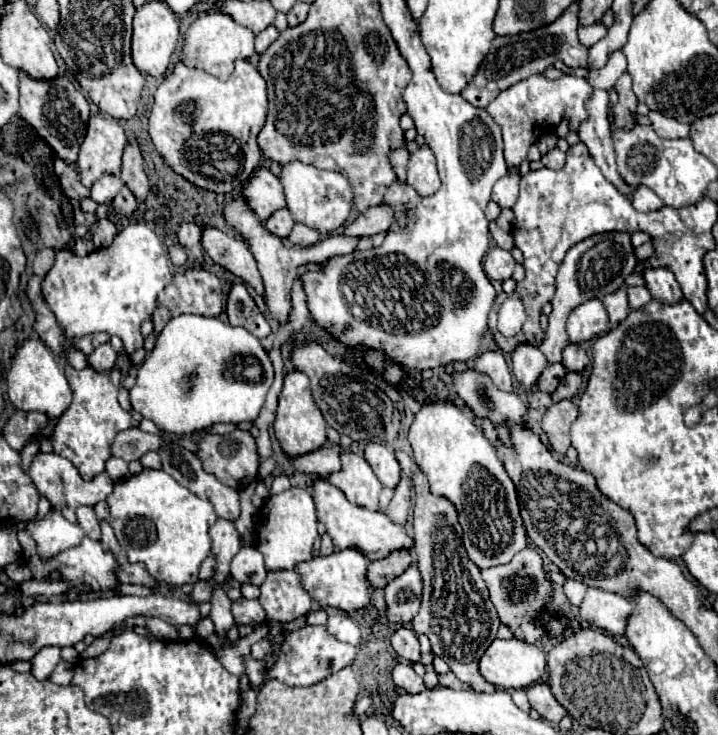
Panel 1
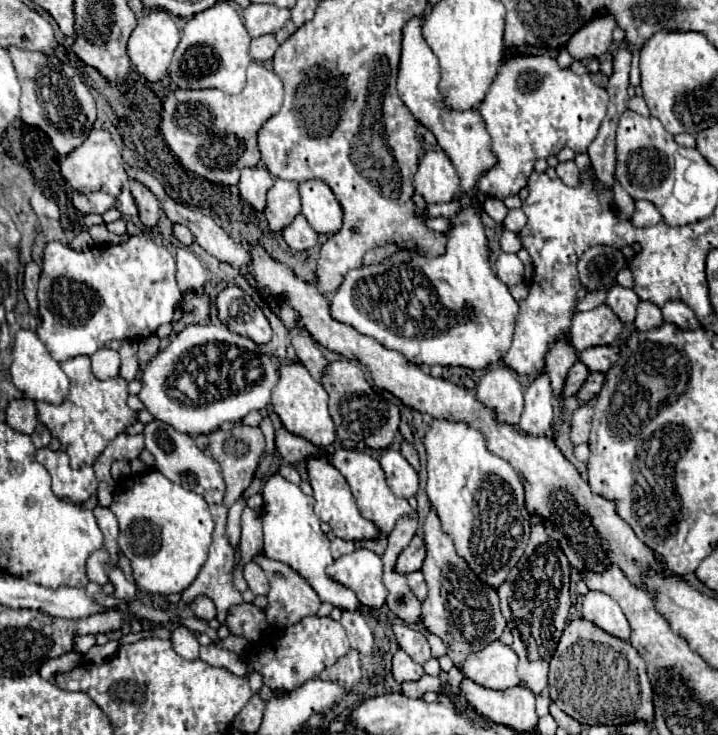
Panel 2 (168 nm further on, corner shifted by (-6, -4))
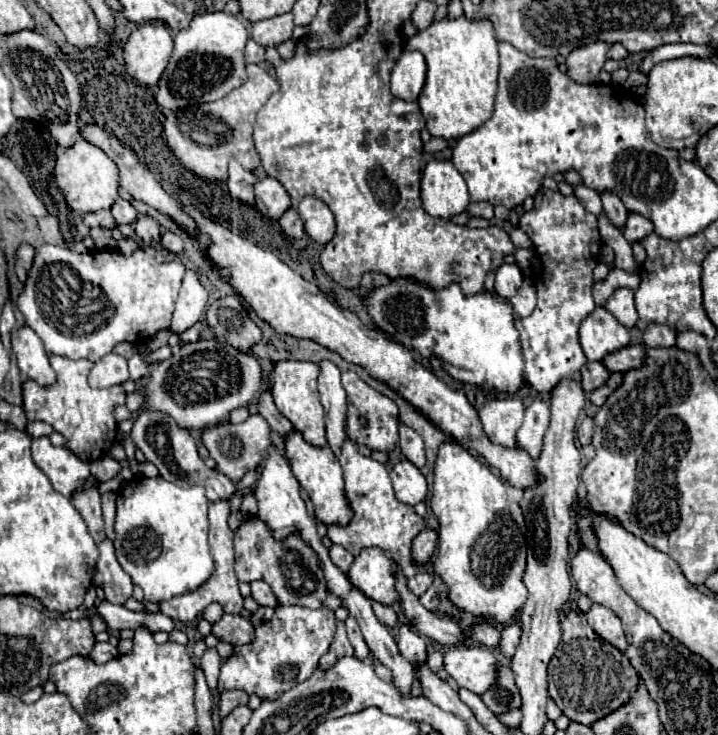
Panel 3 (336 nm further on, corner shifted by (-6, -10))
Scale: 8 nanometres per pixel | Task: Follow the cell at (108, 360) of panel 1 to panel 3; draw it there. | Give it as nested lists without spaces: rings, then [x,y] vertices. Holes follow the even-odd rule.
[[[111,352],[93,364],[87,380],[93,388],[111,388],[115,384],[123,384],[125,380],[129,380],[127,360]]]

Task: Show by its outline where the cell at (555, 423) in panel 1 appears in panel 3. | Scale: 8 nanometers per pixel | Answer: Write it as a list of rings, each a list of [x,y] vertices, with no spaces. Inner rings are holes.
[[[585,418],[577,428],[577,438],[581,444],[591,444],[591,436],[593,436],[593,418]]]

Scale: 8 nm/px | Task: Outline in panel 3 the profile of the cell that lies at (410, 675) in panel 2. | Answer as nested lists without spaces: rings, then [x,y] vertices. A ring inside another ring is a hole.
[[[401,624],[397,644],[399,644],[401,654],[403,654],[413,666],[417,666],[417,662],[425,662],[425,660],[427,660],[427,642],[425,642],[425,638],[419,636],[409,624]]]

